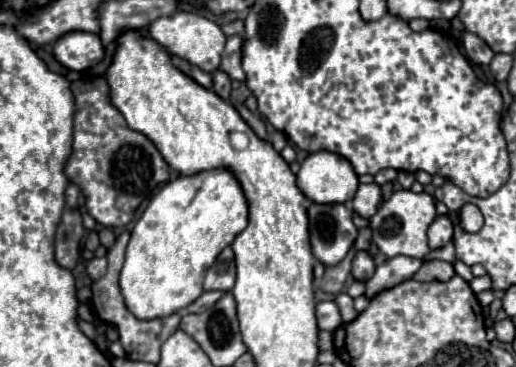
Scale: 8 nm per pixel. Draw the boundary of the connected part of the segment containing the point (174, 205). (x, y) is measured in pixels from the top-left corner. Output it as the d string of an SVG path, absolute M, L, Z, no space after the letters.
M213 168L207 172L197 172L193 176L179 176L167 182L147 204L127 244L125 264L119 278L127 308L141 320L163 318L181 308L187 308L203 292L203 278L207 268L213 264L219 252L229 246L239 232L245 230L247 222L249 204L239 180L229 168Z

